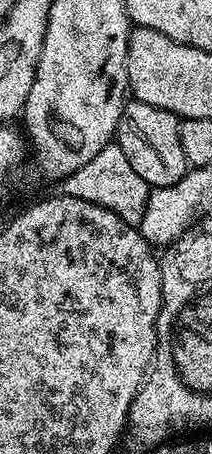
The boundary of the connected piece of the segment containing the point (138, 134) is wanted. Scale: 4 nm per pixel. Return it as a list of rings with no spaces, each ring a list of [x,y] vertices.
[[[131,98],[122,110],[116,142],[128,157],[129,164],[151,189],[176,185],[176,181],[187,173],[188,164],[180,145],[180,120],[168,113],[168,109],[156,109],[156,105],[144,105],[144,101]]]

